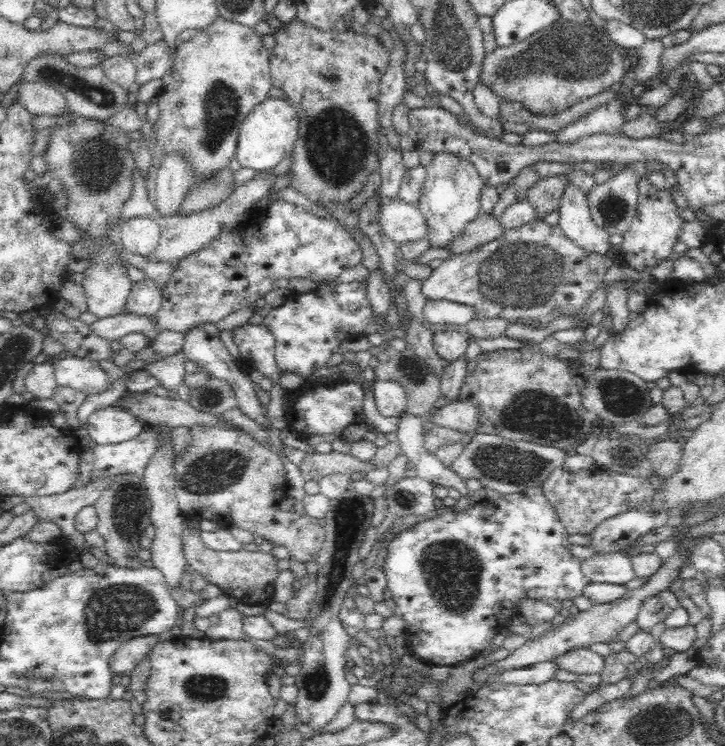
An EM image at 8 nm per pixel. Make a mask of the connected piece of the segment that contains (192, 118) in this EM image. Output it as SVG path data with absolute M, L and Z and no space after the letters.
M218 17L210 26L197 29L196 36L183 42L177 48L173 79L163 86L156 96L155 104L159 107L158 120L151 126L152 143L148 146L152 164L160 165L166 151L178 150L192 162L194 180L206 180L214 172L229 168L231 158L236 156L236 144L242 121L252 109L270 98L272 88L270 72L270 50L262 42L262 35L255 29Z

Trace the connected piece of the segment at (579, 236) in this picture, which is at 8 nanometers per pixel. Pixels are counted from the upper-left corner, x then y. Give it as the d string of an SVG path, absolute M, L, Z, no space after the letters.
M569 180L558 209L559 225L568 238L586 251L606 255L610 248L610 234L602 230L592 219L587 197L587 192Z

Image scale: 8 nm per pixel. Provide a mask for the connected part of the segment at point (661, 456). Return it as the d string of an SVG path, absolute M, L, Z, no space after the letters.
M670 439L651 444L646 456L652 465L653 474L660 478L674 476L682 460L682 446L682 443Z

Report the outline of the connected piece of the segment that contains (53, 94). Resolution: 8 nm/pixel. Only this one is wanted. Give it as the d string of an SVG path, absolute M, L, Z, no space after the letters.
M40 81L18 83L17 98L28 112L36 116L58 116L66 113L68 107L66 96L62 92Z

